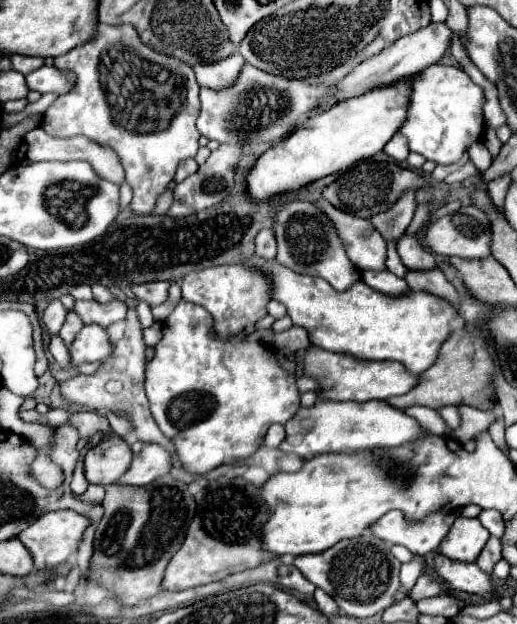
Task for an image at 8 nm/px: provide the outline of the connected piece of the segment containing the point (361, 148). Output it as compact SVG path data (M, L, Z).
M401 77L393 85L375 87L359 97L333 105L325 113L311 115L287 139L275 143L257 159L255 167L245 177L249 195L257 197L257 201L269 199L271 195L299 189L381 151L407 121L411 87L413 79Z

